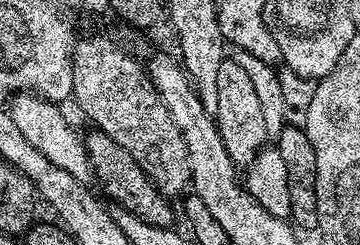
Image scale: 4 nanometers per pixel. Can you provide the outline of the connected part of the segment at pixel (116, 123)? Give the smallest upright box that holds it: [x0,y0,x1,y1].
[72,38,187,200]

